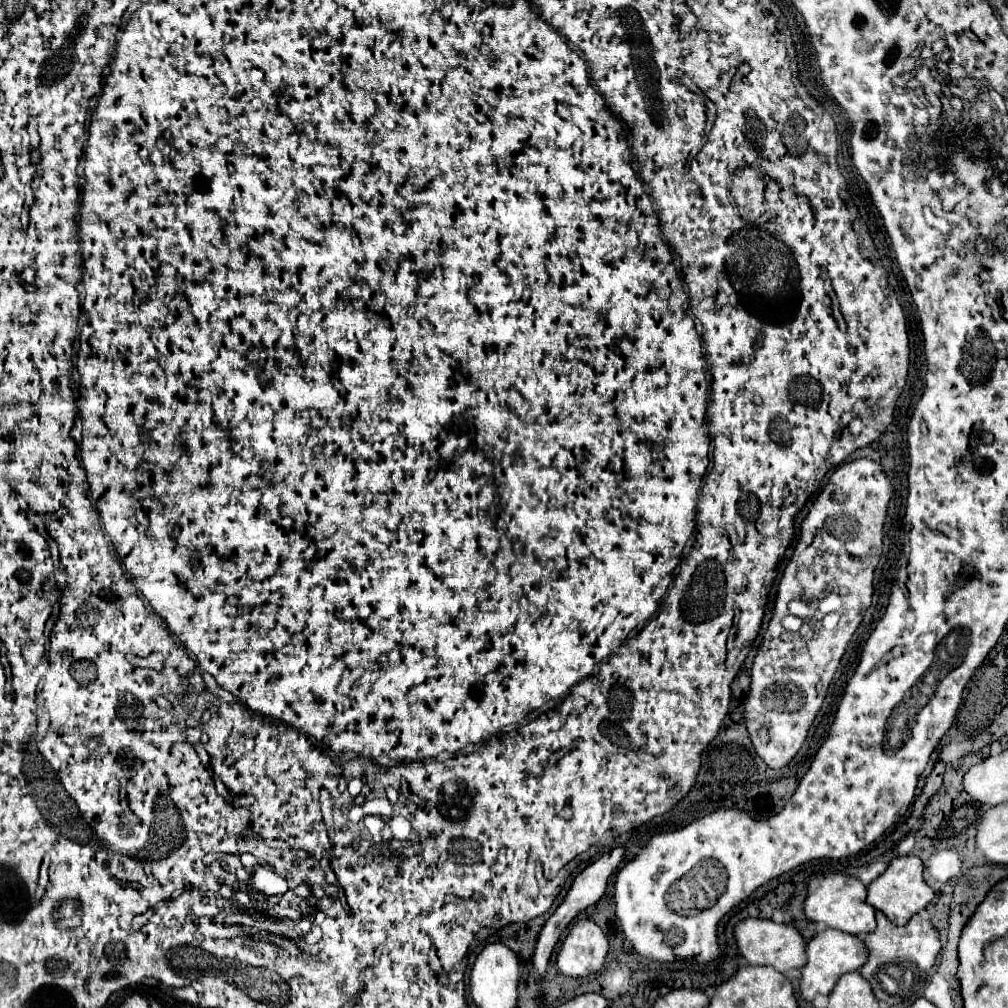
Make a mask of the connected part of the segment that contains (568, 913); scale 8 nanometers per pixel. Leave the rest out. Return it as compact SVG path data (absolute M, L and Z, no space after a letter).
M617 847L617 849L609 851L609 853L605 853L603 857L599 857L595 863L587 865L587 867L585 867L577 877L575 877L575 881L571 883L571 887L569 887L567 895L563 897L561 905L555 909L555 913L545 921L545 925L543 925L541 931L539 931L539 937L537 937L537 943L535 943L535 951L533 951L533 957L531 957L531 965L533 965L535 973L537 973L539 977L545 975L545 971L547 971L547 963L549 963L549 957L551 957L551 951L553 951L555 943L559 941L563 929L565 929L565 927L575 919L575 915L577 915L579 911L587 909L589 905L595 905L595 903L599 901L599 897L605 893L607 879L609 879L611 873L619 867L619 863L621 863L623 857L625 857L625 849Z

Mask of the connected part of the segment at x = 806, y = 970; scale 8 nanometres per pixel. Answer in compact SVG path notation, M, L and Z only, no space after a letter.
M825 929L825 931L815 933L811 937L811 941L807 943L805 953L807 953L809 959L807 959L807 965L801 969L801 981L799 981L799 993L805 1001L813 1001L813 997L817 993L829 995L831 989L835 987L837 979L843 973L857 971L867 961L865 943L857 935L843 933L843 931L837 931L837 929Z

